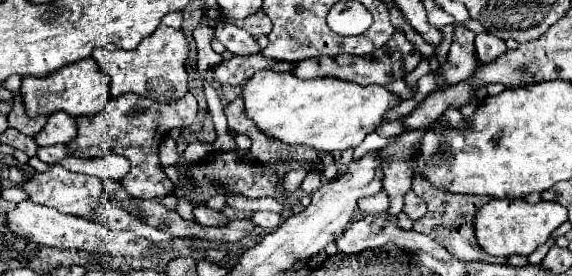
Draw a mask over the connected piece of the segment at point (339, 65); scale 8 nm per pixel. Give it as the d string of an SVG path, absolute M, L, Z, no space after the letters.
M395 29L395 33L391 35L391 39L377 49L371 55L335 55L335 57L313 57L313 59L303 59L297 63L295 75L303 77L303 79L311 79L311 77L319 77L319 75L333 75L345 81L355 81L359 85L371 85L371 83L379 83L379 85L387 85L395 79L401 79L403 75L411 73L419 63L421 63L422 55L417 51L417 47L405 37L405 33L401 29Z

